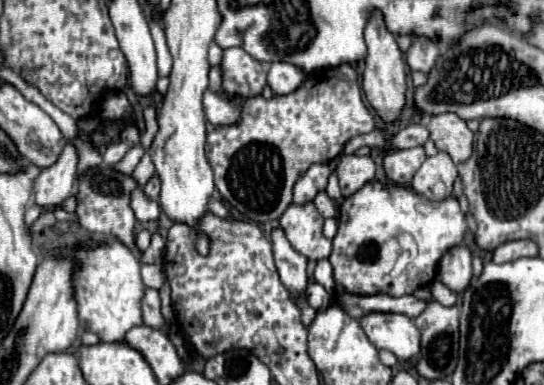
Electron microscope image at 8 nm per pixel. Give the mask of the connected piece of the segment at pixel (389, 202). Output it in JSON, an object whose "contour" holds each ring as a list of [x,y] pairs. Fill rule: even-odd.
{"contour":[[[370,181],[350,199],[340,203],[338,233],[330,255],[334,279],[346,291],[358,295],[408,295],[434,281],[436,265],[442,255],[462,245],[468,231],[468,213],[458,197],[450,195],[444,201],[430,201],[408,187]],[[400,235],[408,235],[414,241],[416,257],[406,267],[396,269],[396,261],[402,255],[402,247],[398,243]]]}

